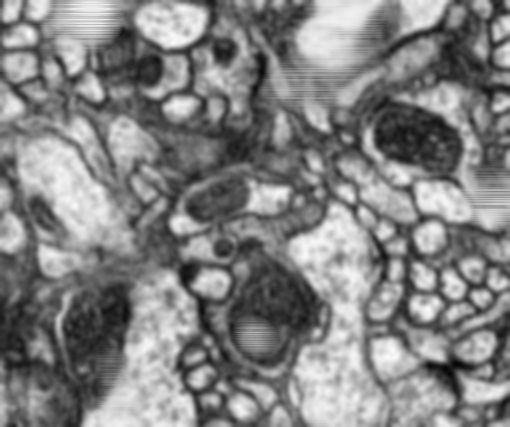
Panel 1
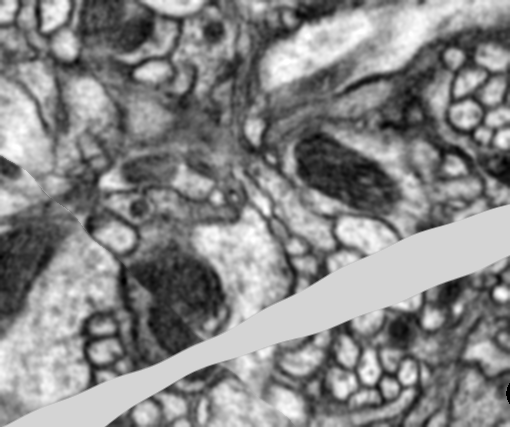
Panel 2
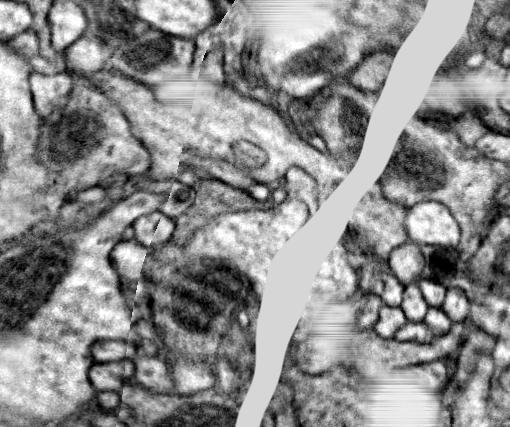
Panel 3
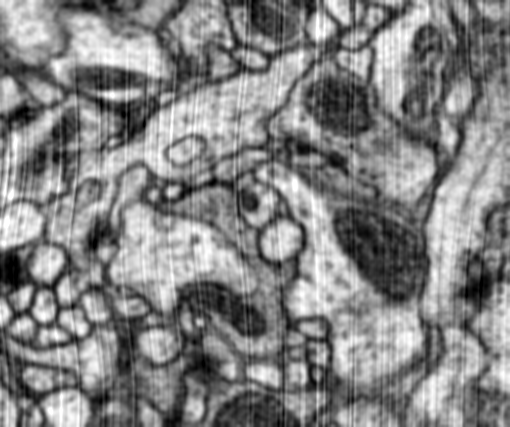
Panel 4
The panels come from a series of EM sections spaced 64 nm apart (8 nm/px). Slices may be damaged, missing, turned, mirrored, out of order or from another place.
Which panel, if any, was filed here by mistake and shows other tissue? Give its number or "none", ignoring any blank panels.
none

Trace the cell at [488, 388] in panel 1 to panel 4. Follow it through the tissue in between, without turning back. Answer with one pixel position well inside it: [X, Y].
[64, 408]

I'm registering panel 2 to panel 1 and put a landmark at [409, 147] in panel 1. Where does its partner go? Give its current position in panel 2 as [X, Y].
[334, 182]

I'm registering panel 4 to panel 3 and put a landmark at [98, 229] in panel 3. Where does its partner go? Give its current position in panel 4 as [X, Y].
[312, 199]

